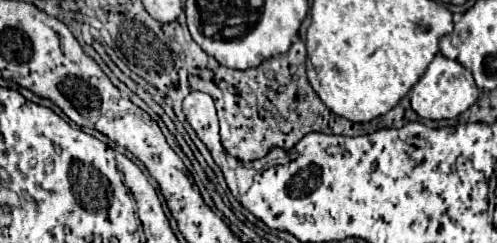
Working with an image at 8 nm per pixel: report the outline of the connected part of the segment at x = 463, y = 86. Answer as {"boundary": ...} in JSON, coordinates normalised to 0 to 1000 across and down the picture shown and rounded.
{"boundary":[[[877,218],[873,251],[861,267],[853,317],[829,358],[825,374],[825,416],[829,416],[829,449],[853,481],[853,490],[913,490],[926,465],[934,465],[946,432],[954,432],[954,416],[962,407],[962,366],[958,342],[950,333],[950,309],[922,259],[909,251],[901,235],[893,235],[889,218]]]}

